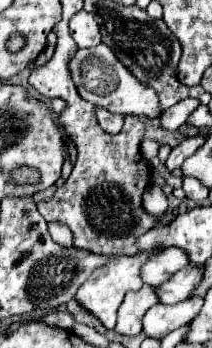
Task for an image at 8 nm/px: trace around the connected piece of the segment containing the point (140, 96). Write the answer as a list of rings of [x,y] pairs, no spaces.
[[[99,44],[95,48],[85,48],[85,50],[77,50],[77,56],[71,60],[71,76],[73,82],[81,94],[83,100],[101,106],[109,112],[115,114],[135,114],[135,116],[147,116],[147,118],[155,118],[159,116],[159,104],[157,104],[157,94],[153,94],[153,90],[145,84],[141,84],[115,56],[113,52],[105,46]]]

